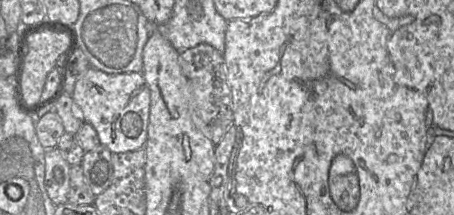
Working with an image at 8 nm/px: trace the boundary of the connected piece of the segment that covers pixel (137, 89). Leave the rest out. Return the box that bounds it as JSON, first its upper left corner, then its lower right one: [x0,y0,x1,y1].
[72,67,150,153]

